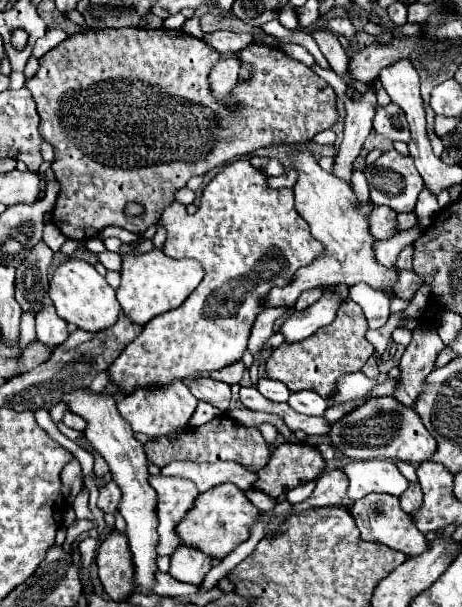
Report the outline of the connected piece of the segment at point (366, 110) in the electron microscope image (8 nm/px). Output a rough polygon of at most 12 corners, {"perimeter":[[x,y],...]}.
{"perimeter":[[315,68],[345,102],[345,136],[335,176],[351,180],[351,164],[373,130],[377,92],[353,100],[337,74]]}

